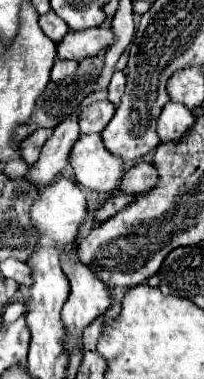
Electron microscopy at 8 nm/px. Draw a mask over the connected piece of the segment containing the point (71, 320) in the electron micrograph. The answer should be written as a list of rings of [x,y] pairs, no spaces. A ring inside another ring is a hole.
[[[76,254],[64,258],[62,270],[70,280],[70,296],[62,306],[62,322],[66,326],[66,350],[68,354],[72,354],[74,346],[82,350],[82,332],[88,328],[88,324],[92,324],[98,316],[102,316],[110,308],[110,296],[108,296],[108,288],[84,264],[80,264]]]

